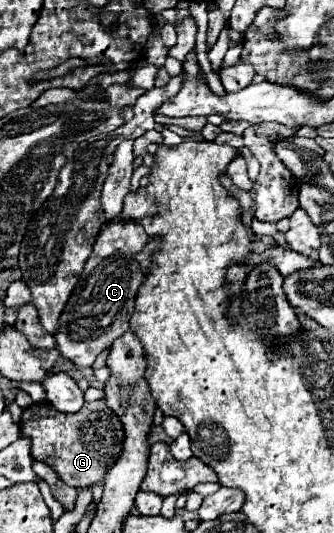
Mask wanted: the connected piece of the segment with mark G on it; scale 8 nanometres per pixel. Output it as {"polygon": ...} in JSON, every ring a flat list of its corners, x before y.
{"polygon":[[105,400,87,402,75,414,57,412,49,402,39,402,23,410,21,436,31,440,33,460,51,466,59,478,73,486,85,488,103,482,105,472,115,464,123,448,123,426]]}

